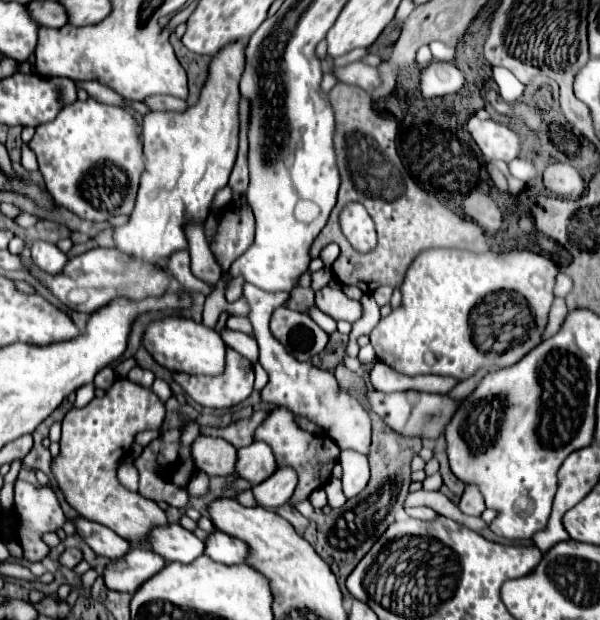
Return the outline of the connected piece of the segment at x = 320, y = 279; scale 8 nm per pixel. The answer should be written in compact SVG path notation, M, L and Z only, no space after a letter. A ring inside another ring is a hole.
M322 268L318 272L310 272L310 276L312 276L312 290L320 290L322 286L326 286L332 280L330 268Z

